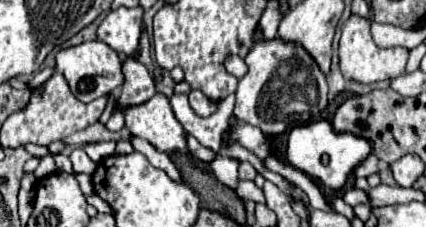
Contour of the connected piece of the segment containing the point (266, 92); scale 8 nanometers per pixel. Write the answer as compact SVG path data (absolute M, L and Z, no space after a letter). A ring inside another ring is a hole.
M256 32L256 44L246 56L248 74L238 82L234 118L258 126L264 134L282 134L288 130L290 120L300 118L308 122L314 114L322 112L328 104L326 76L320 72L314 58L300 46L280 38L262 42Z

